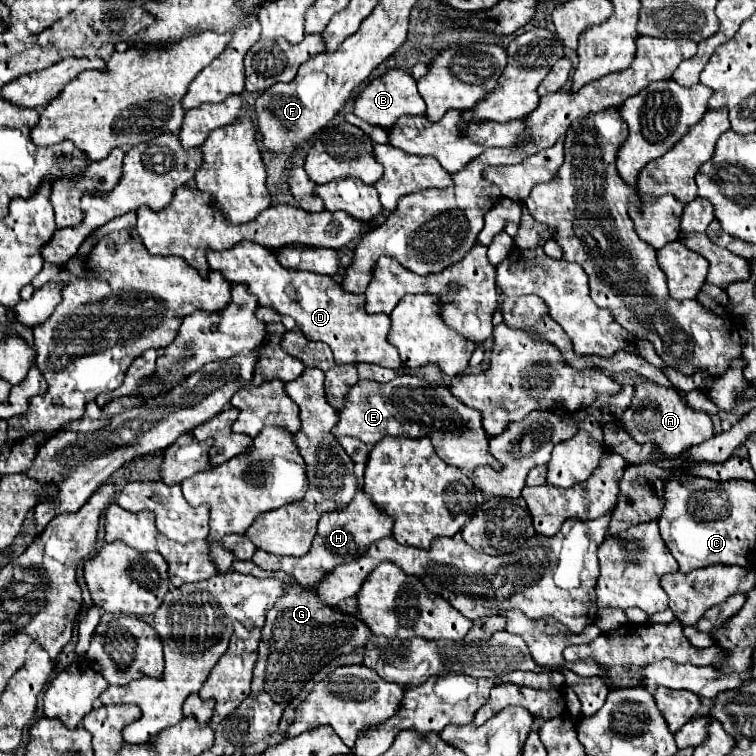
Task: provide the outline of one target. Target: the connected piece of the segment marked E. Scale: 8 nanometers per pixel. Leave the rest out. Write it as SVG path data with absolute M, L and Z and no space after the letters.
M360 380L352 386L346 406L340 410L338 426L334 436L352 436L368 446L380 440L392 438L422 438L430 436L434 450L444 458L446 464L460 468L464 474L474 472L478 466L490 466L502 470L502 466L488 452L488 436L482 428L482 414L468 406L462 406L458 398L452 396L448 386L396 386L394 382L374 382Z

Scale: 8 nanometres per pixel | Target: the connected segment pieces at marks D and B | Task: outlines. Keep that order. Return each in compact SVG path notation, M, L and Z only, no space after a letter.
M240 242L232 250L210 252L208 264L212 270L218 270L230 282L244 282L252 296L258 298L260 306L272 308L282 316L290 316L296 320L296 326L308 340L326 342L338 364L356 364L368 362L384 368L402 366L398 358L398 350L388 342L390 332L390 316L386 314L368 314L364 308L362 294L348 294L336 284L330 276L290 270L284 268L278 258L264 246L254 242Z
M388 70L384 76L372 80L358 96L356 106L354 106L354 114L362 120L366 120L368 124L380 126L384 130L392 130L394 124L398 122L400 116L420 116L426 112L424 100L420 96L420 92L416 90L416 82L410 74L402 72L402 70Z

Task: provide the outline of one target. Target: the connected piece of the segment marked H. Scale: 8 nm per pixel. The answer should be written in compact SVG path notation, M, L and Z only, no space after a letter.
M360 490L354 496L354 502L350 502L350 506L346 506L346 510L330 512L330 514L324 514L320 518L318 534L316 534L308 554L294 558L294 556L276 556L276 554L270 554L270 552L256 550L252 560L264 570L282 570L282 572L294 576L304 588L316 590L320 586L320 582L326 578L328 572L332 572L340 564L362 558L366 554L366 550L376 540L386 538L386 536L392 536L392 518L388 514L382 514L370 502L370 498L366 498L366 494L362 494L362 490Z

